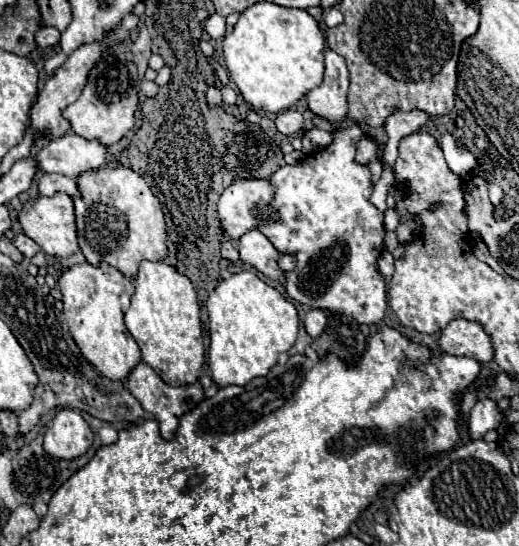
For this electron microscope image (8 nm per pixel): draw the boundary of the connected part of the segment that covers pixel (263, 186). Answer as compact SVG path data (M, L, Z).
M235 181L231 183L219 197L217 201L217 215L219 215L219 223L223 227L223 231L231 237L231 239L239 239L243 233L255 229L255 217L251 215L251 207L257 203L257 205L263 205L271 201L271 183L267 181Z

